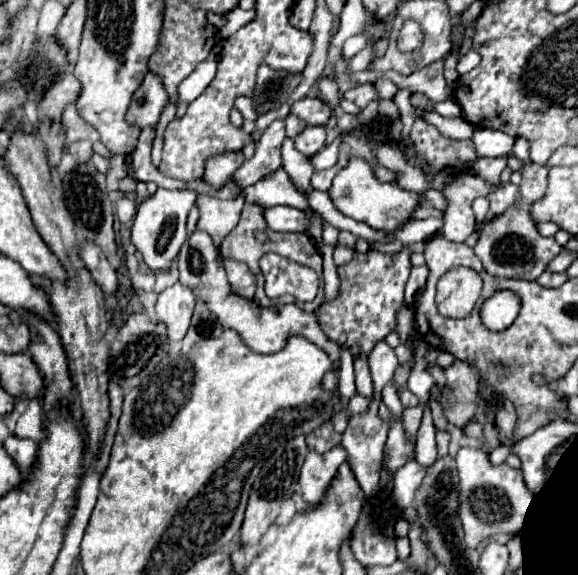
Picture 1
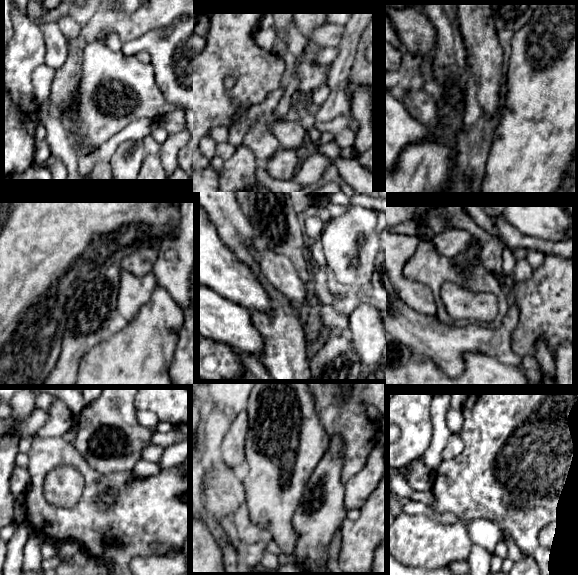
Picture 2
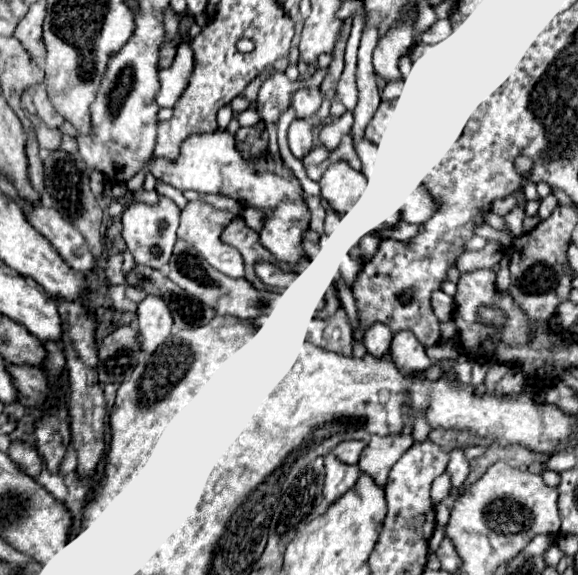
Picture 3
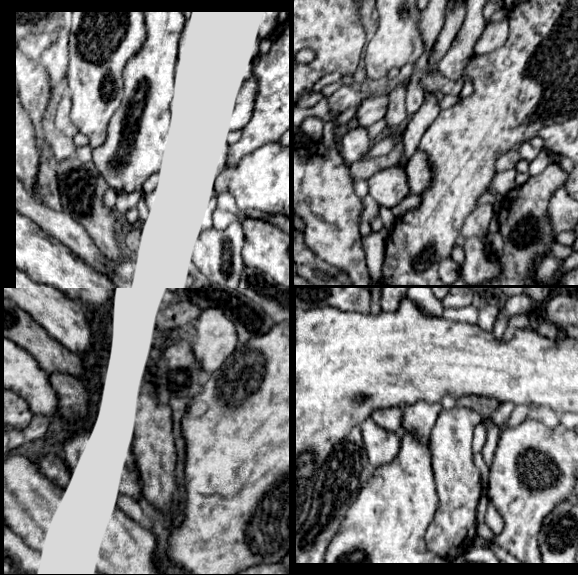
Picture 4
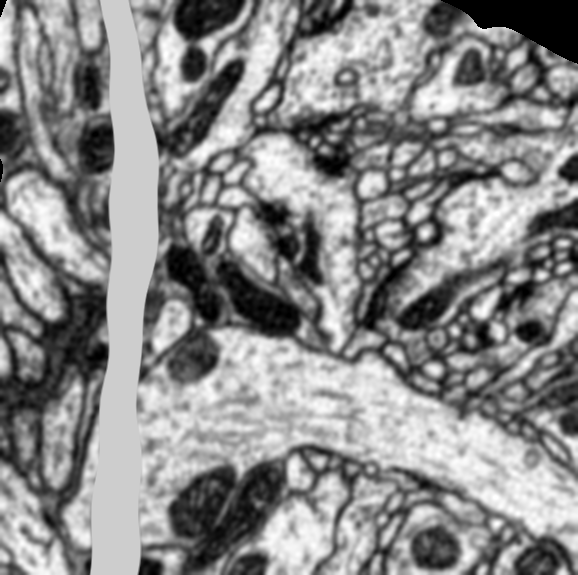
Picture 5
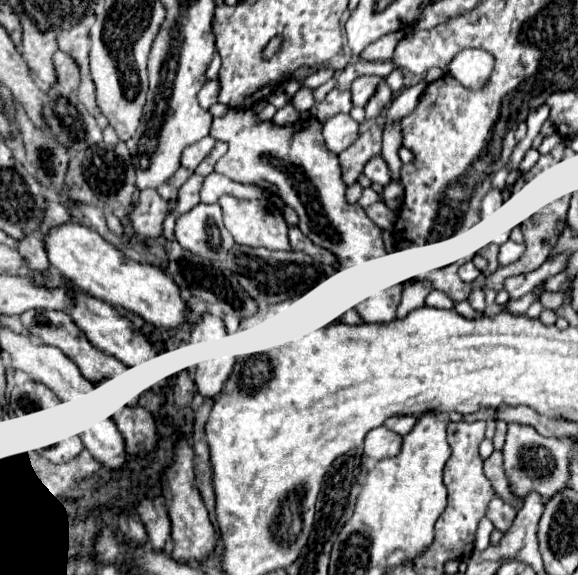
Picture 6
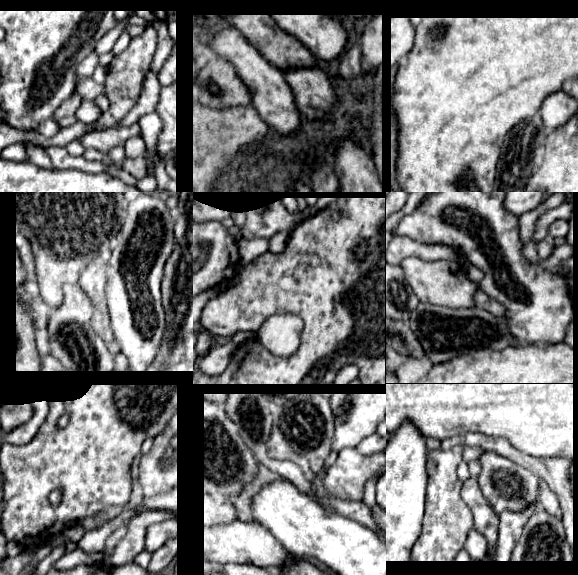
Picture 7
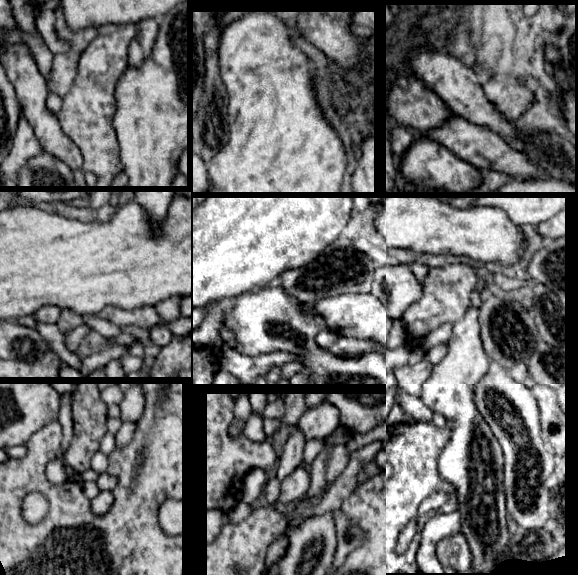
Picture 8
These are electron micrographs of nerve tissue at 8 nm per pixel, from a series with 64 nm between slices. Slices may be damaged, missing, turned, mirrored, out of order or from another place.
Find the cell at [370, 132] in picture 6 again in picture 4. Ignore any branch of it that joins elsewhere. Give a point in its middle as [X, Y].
[365, 169]

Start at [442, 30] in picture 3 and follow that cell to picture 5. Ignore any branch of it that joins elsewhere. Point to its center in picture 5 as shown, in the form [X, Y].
[520, 113]

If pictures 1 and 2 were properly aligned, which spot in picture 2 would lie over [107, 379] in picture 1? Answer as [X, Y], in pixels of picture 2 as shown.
[494, 21]

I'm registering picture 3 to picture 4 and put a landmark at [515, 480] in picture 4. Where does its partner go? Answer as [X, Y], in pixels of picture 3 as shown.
[476, 521]

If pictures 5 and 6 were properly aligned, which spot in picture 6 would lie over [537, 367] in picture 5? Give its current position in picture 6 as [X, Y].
[565, 265]

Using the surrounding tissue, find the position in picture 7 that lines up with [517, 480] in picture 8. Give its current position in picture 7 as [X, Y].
[152, 249]

